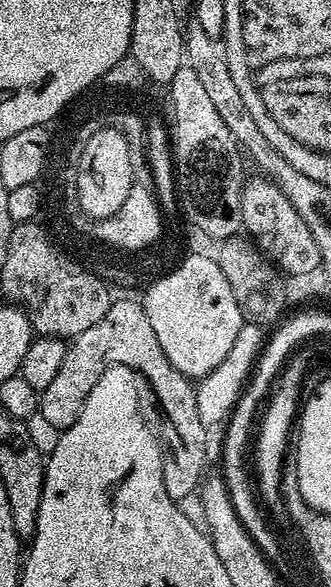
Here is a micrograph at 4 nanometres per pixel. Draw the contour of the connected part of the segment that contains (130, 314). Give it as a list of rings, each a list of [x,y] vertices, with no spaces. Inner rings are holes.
[[[113,300],[110,311],[106,311],[106,315],[98,319],[94,327],[71,338],[68,354],[66,359],[62,359],[58,376],[52,380],[50,387],[46,387],[39,394],[38,413],[61,431],[70,428],[80,418],[80,412],[94,383],[98,383],[98,379],[109,365],[128,365],[143,380],[145,377],[152,384],[152,389],[164,408],[164,417],[168,425],[173,421],[196,421],[196,425],[201,424],[196,385],[167,359],[139,300]]]

